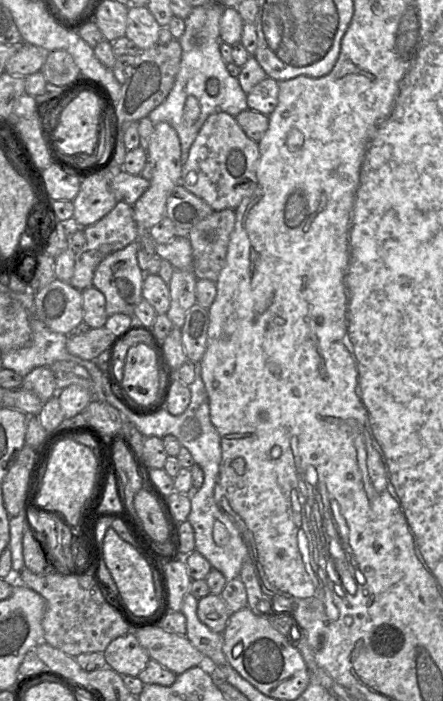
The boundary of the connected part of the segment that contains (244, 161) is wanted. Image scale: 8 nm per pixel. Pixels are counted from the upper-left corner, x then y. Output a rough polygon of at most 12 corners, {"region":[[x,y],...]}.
{"region":[[213,113],[178,185],[213,211],[256,189],[258,144]]}

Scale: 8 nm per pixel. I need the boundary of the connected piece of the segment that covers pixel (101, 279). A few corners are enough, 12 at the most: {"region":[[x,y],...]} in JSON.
{"region":[[132,242],[100,262],[92,286],[108,316],[134,317],[145,273]]}

